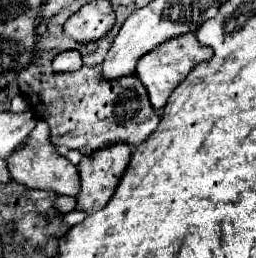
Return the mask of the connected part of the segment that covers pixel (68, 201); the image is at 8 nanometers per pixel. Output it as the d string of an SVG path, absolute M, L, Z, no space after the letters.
M58 196L54 201L54 205L60 213L66 214L74 210L76 206L76 197Z

